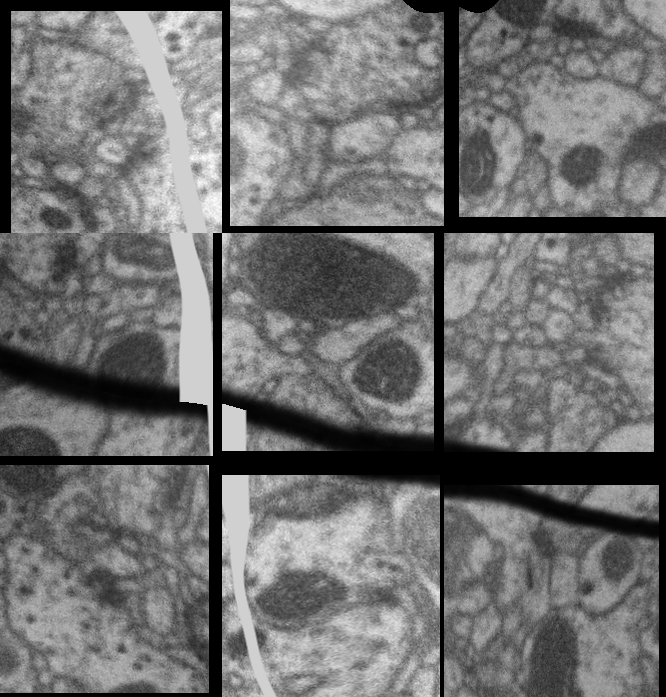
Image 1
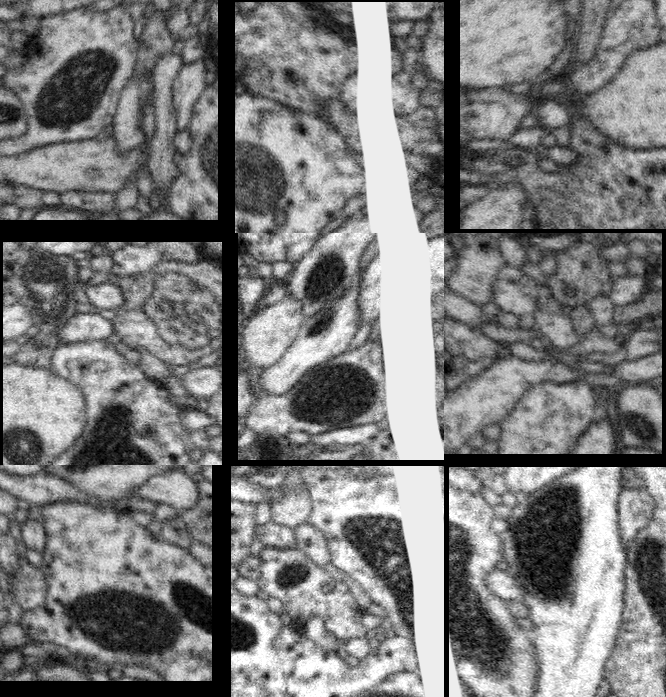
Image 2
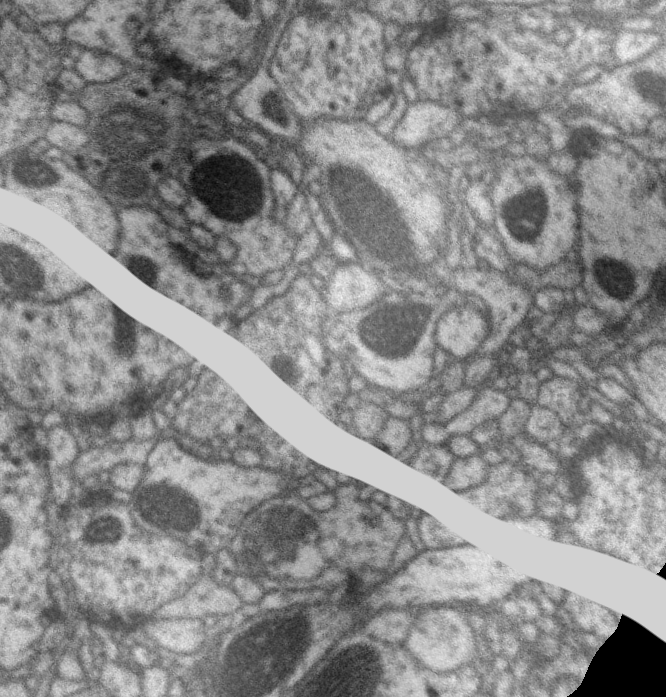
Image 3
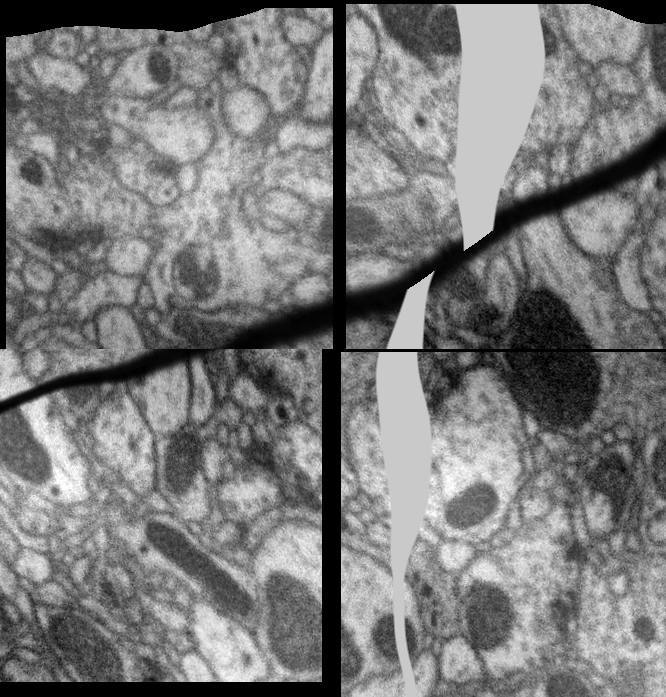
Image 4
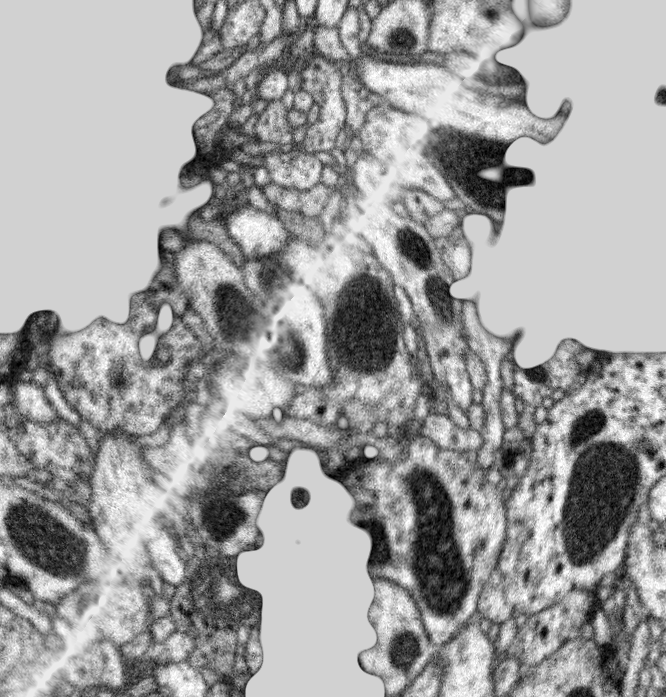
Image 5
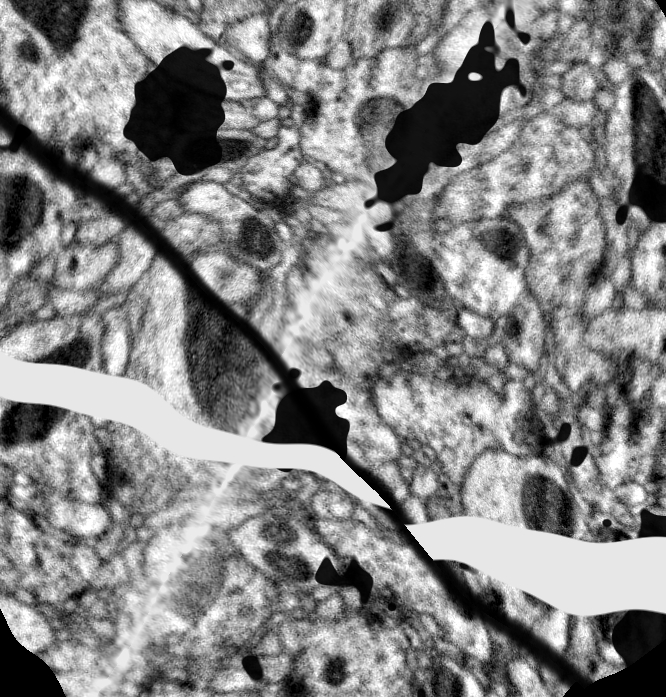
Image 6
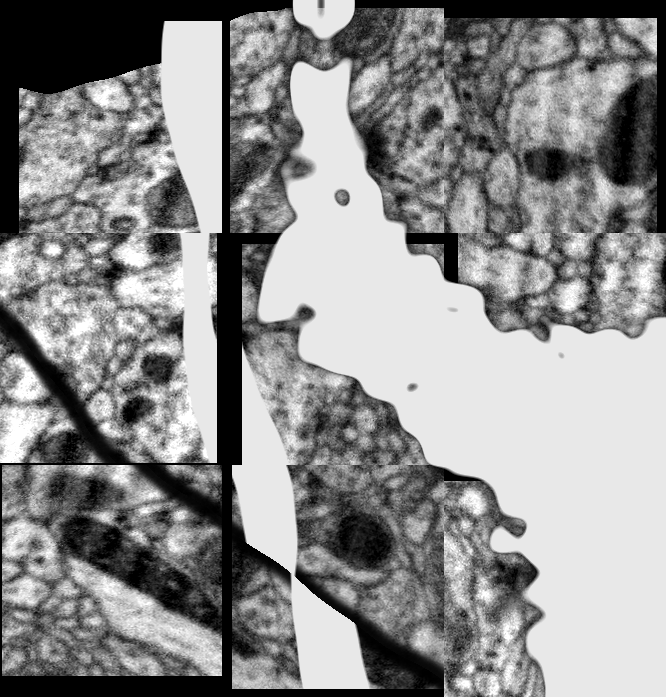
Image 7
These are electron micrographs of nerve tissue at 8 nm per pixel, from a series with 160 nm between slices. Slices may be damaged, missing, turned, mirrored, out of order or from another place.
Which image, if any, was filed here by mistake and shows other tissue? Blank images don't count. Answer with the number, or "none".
none

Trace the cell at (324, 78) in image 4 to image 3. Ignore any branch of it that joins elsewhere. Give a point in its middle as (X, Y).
(475, 575)

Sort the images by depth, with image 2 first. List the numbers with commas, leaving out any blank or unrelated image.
2, 5, 3, 1, 6, 4, 7

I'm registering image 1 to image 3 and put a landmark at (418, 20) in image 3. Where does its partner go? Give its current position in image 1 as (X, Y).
(261, 62)

